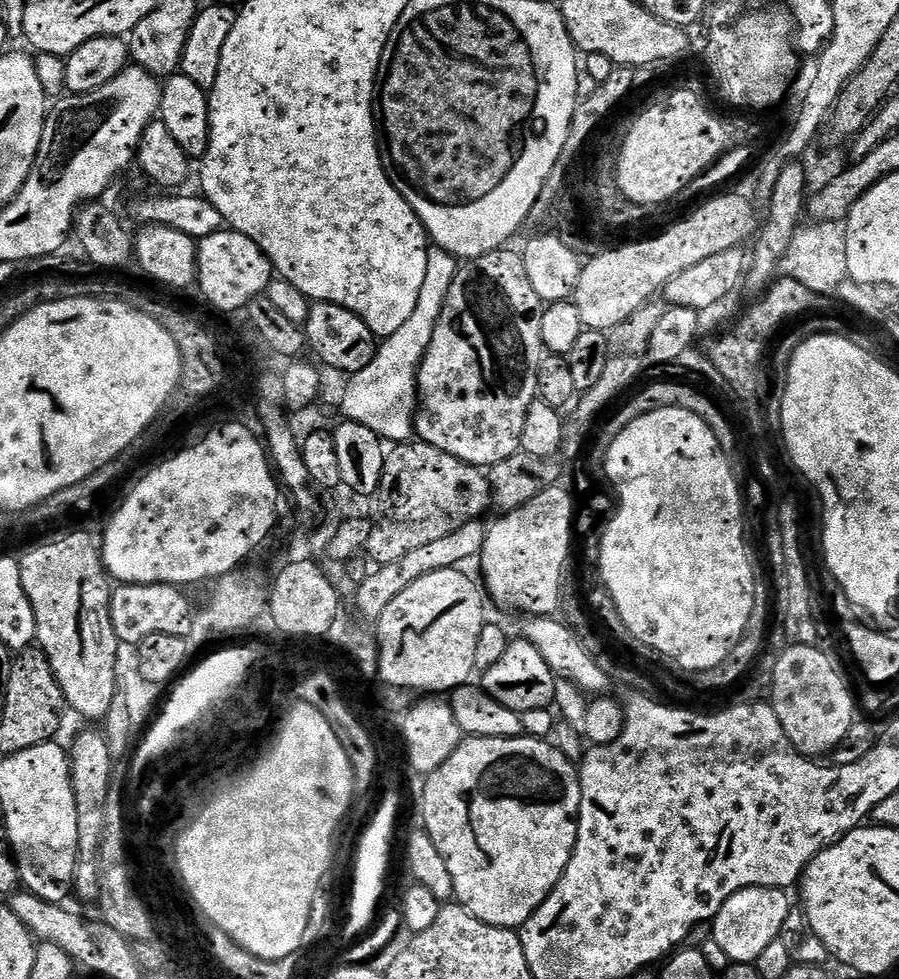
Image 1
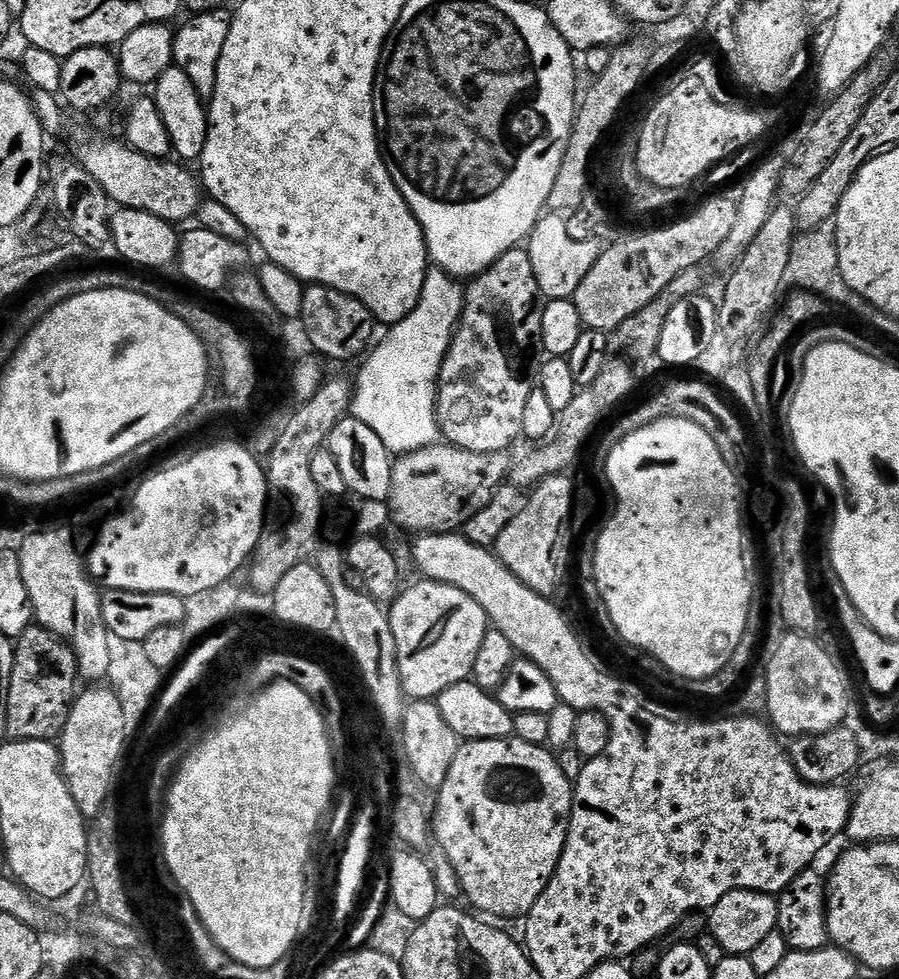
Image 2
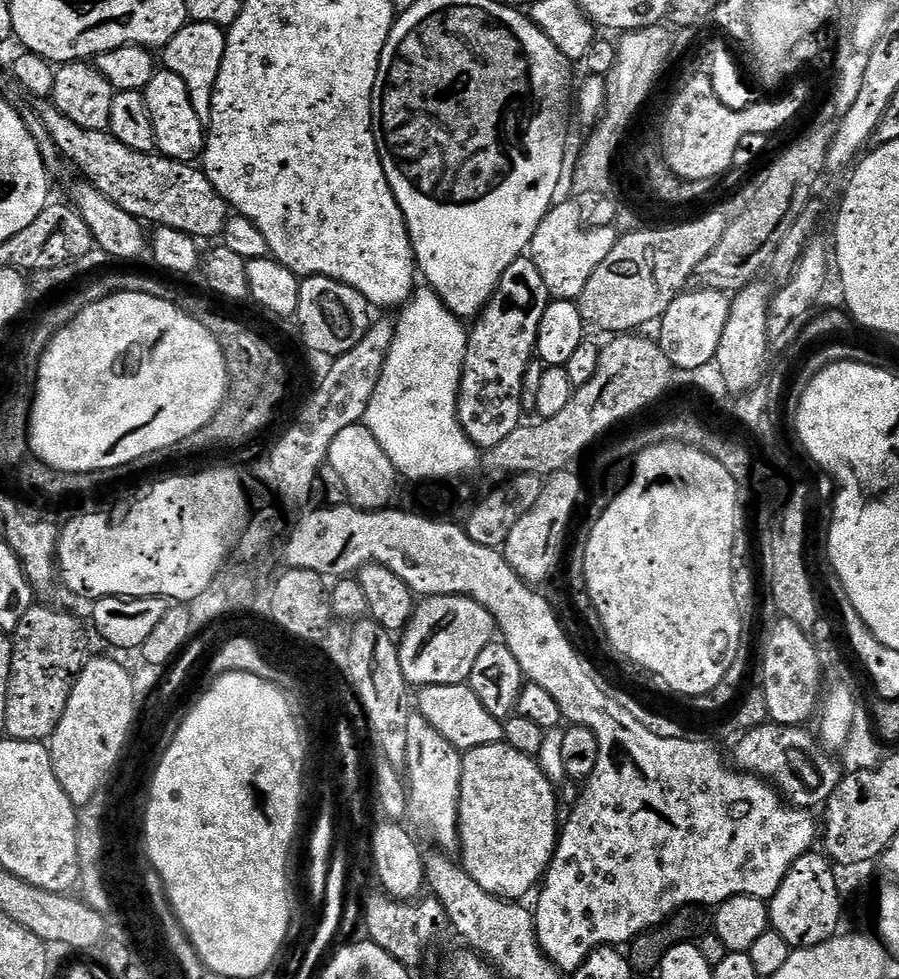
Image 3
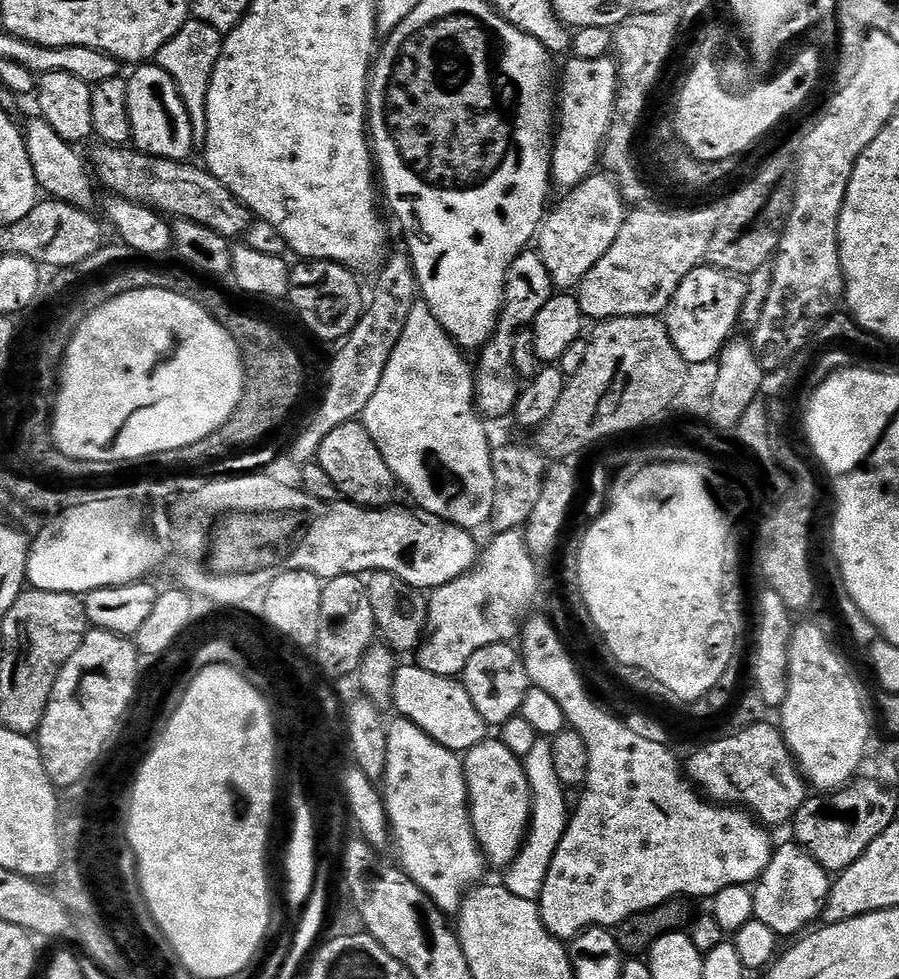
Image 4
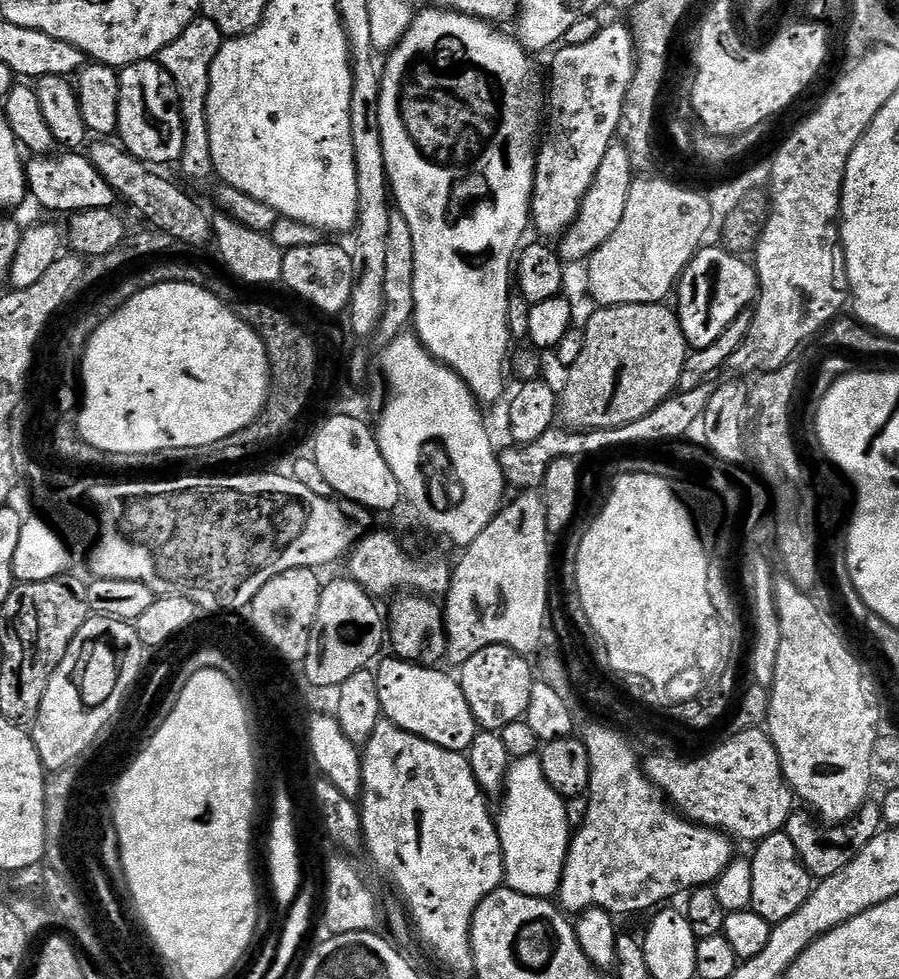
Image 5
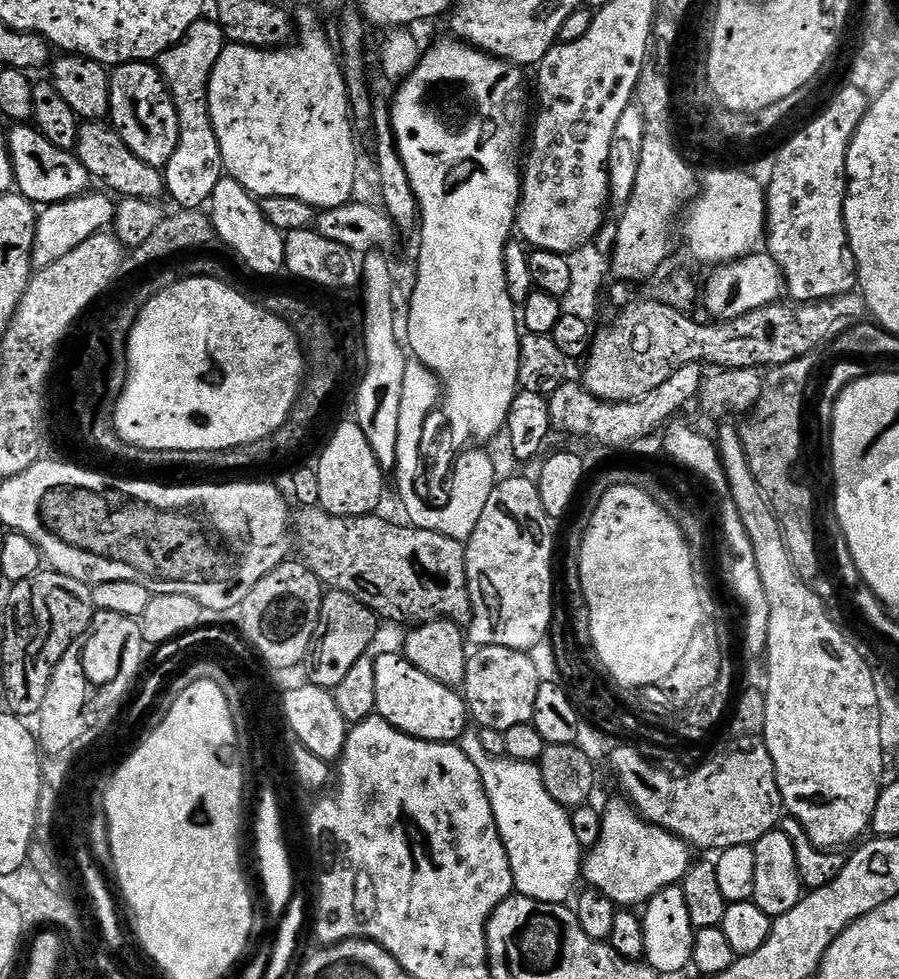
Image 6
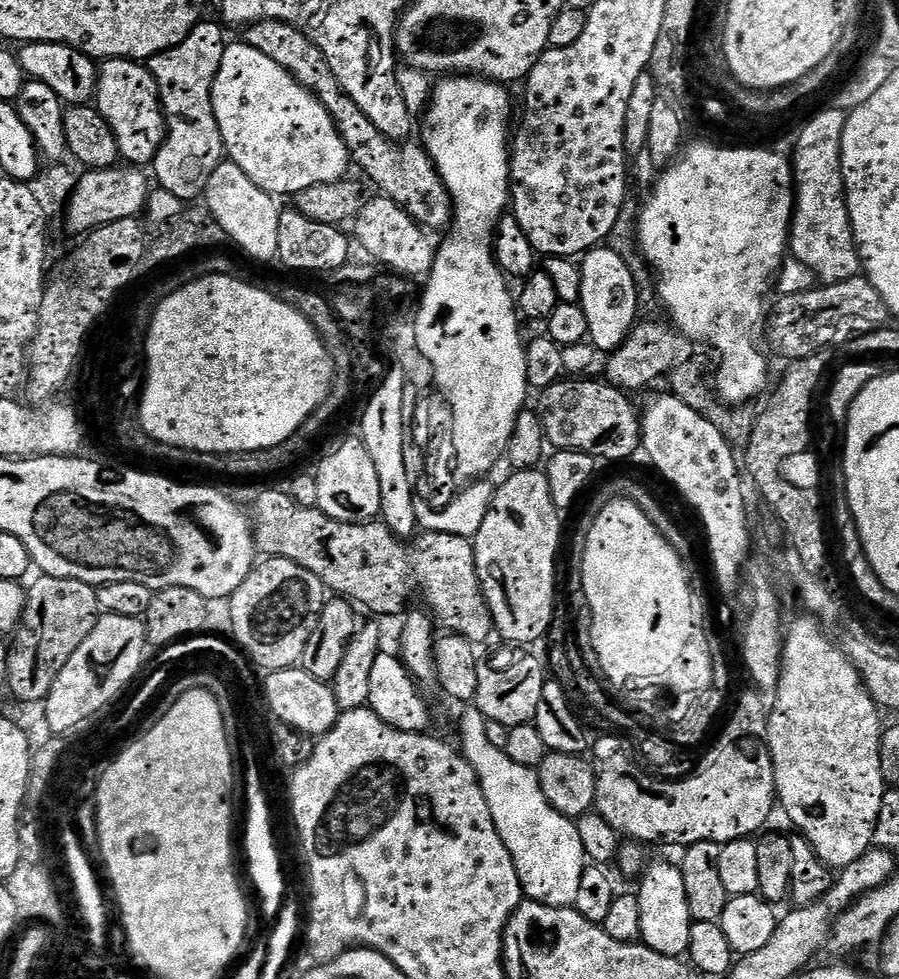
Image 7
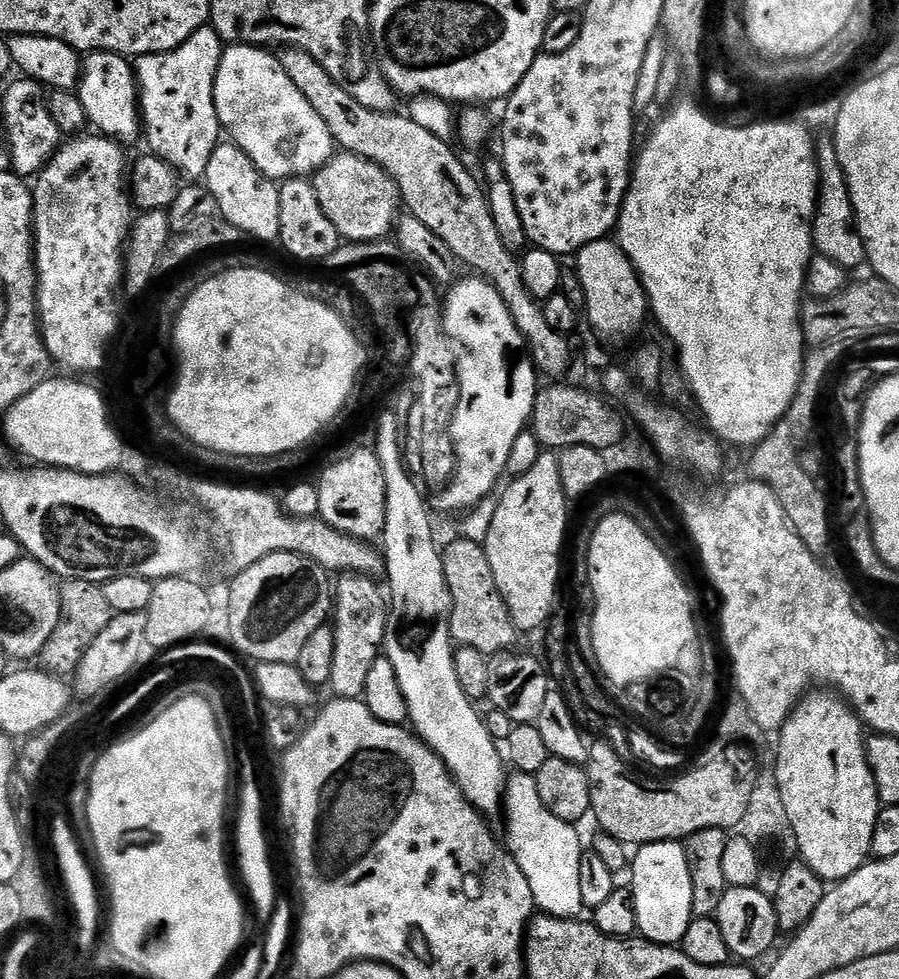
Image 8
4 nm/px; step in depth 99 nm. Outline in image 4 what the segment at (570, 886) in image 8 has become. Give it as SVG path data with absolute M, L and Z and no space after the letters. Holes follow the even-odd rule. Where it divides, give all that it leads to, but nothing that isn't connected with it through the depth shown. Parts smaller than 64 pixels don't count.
M537 738L534 750L530 750L530 754L523 757L522 763L524 773L528 775L528 789L532 792L532 819L528 821L528 834L520 847L520 853L512 859L512 863L503 873L505 876L502 877L502 883L510 890L510 894L518 894L518 898L539 901L546 874L550 870L550 862L554 862L558 842L562 842L568 828L570 812L563 798L564 783L554 770L551 739Z

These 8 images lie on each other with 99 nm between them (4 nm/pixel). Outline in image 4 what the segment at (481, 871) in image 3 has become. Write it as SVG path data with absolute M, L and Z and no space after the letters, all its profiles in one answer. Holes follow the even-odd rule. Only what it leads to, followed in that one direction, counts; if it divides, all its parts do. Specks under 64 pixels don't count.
M499 738L483 740L466 753L462 760L464 777L468 783L468 812L472 816L472 829L476 841L484 851L484 859L499 870L507 869L512 859L520 853L528 834L528 821L532 819L532 792L528 789L528 775L524 773L521 757L510 754Z

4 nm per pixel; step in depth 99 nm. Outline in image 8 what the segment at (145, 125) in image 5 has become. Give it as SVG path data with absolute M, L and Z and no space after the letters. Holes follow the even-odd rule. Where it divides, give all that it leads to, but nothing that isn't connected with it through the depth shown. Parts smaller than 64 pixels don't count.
M90 52L83 57L80 65L80 82L78 95L82 102L82 110L86 110L88 124L97 133L107 136L121 145L129 146L142 136L142 117L140 115L140 93L136 83L136 70L129 57L119 56L117 52Z

